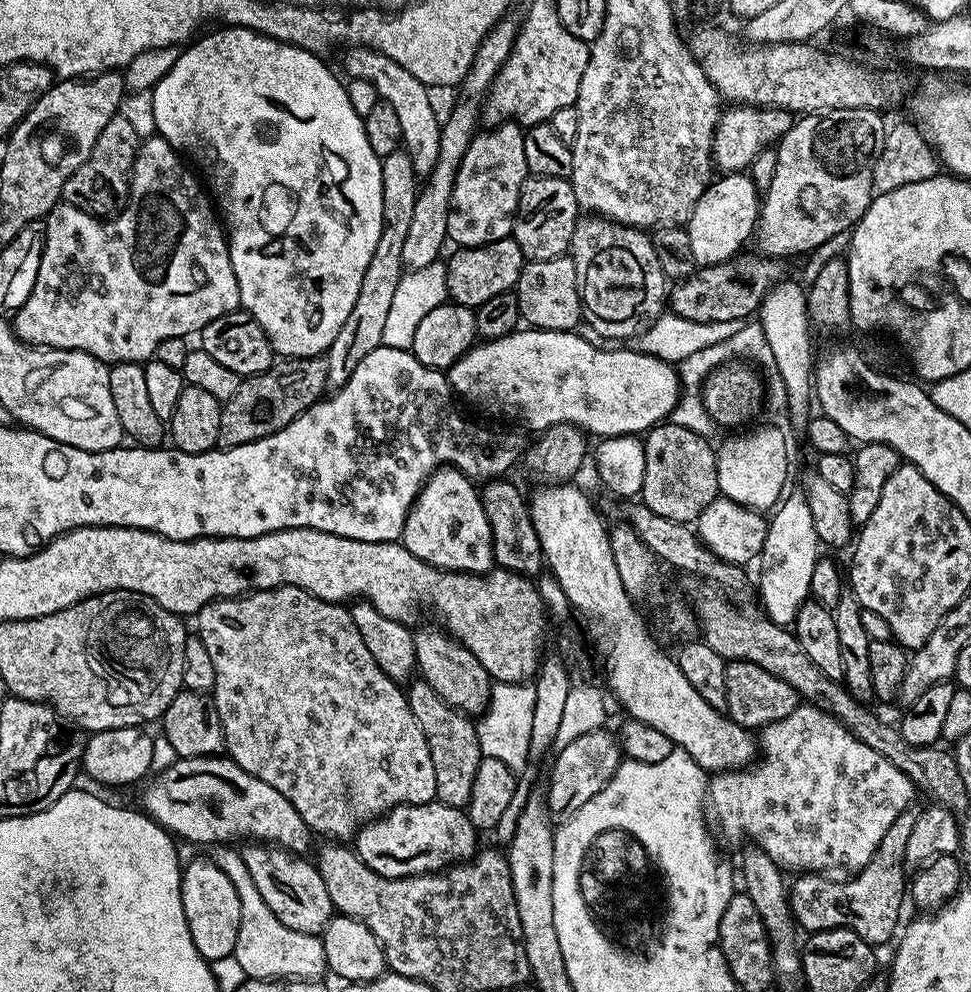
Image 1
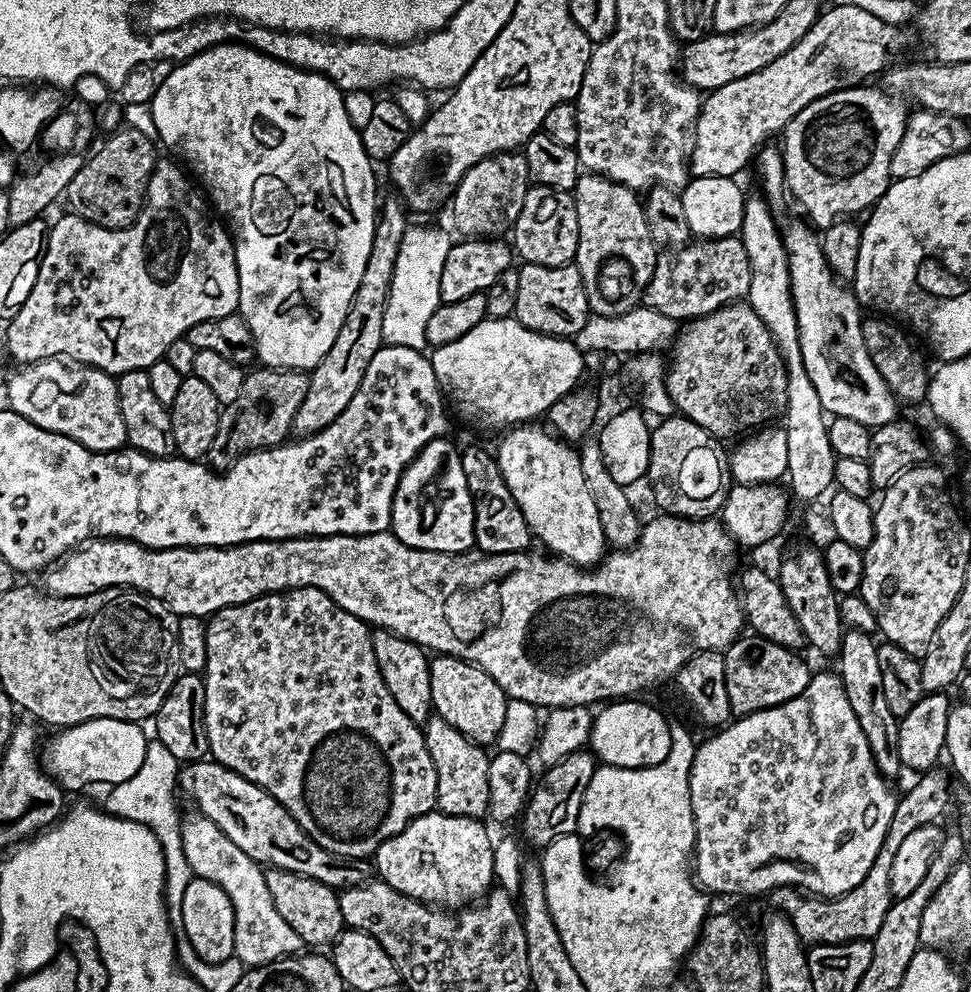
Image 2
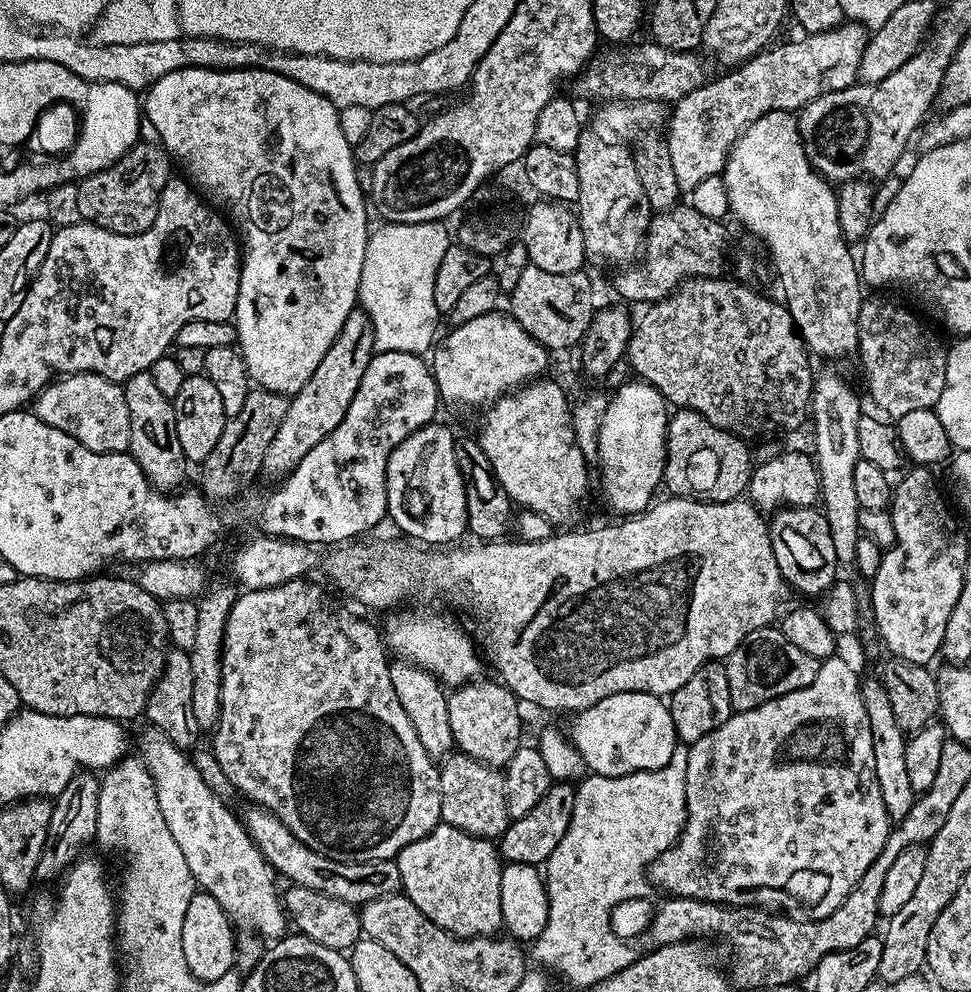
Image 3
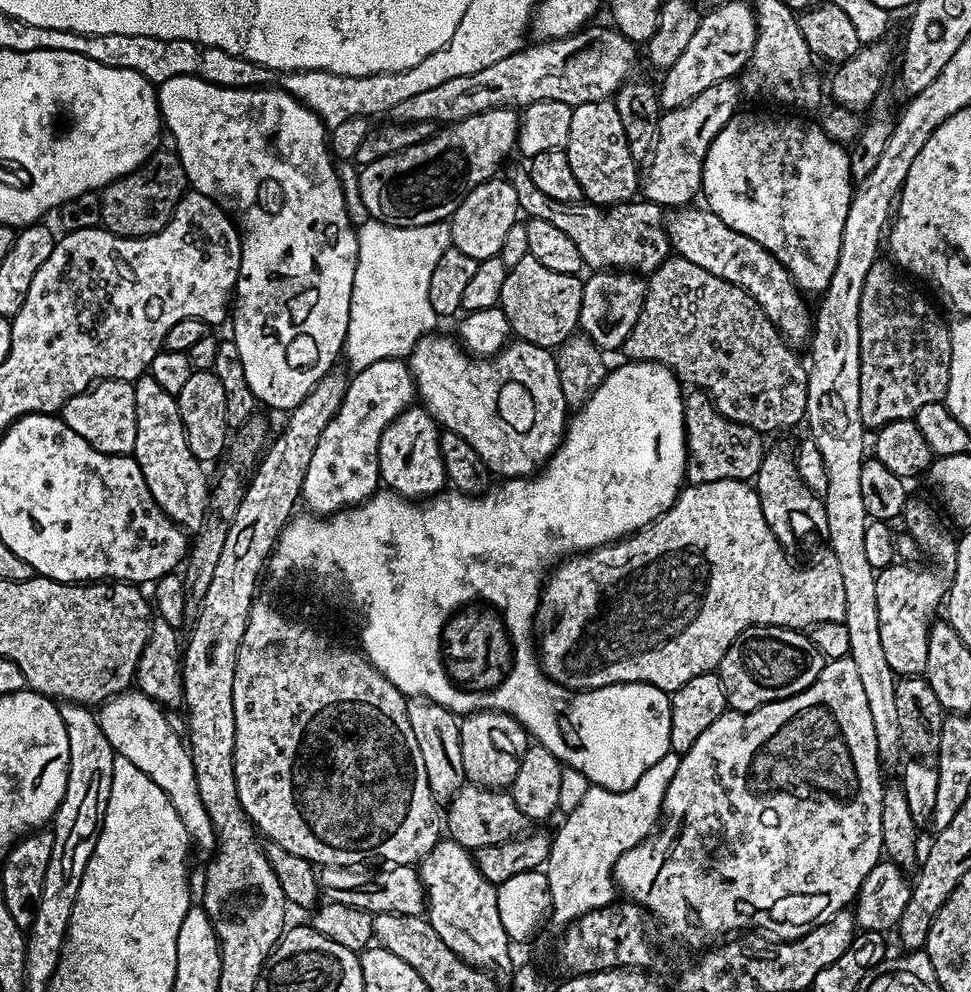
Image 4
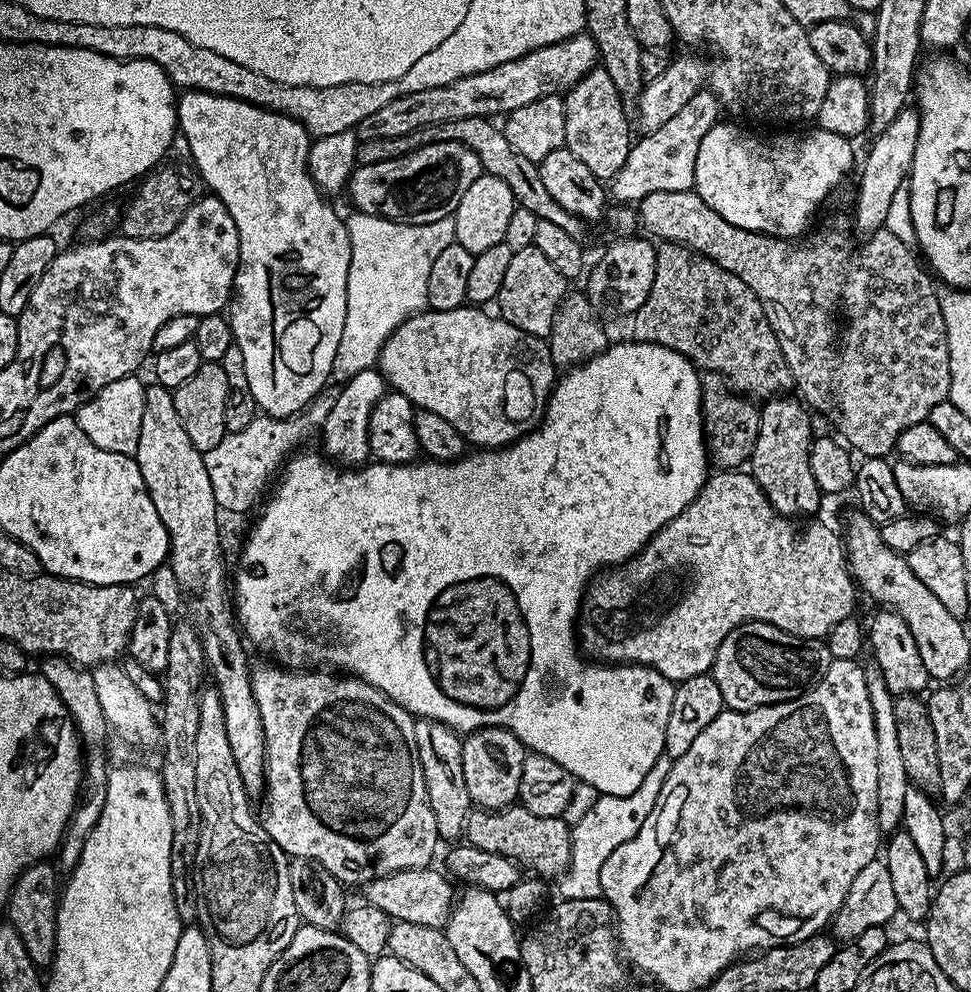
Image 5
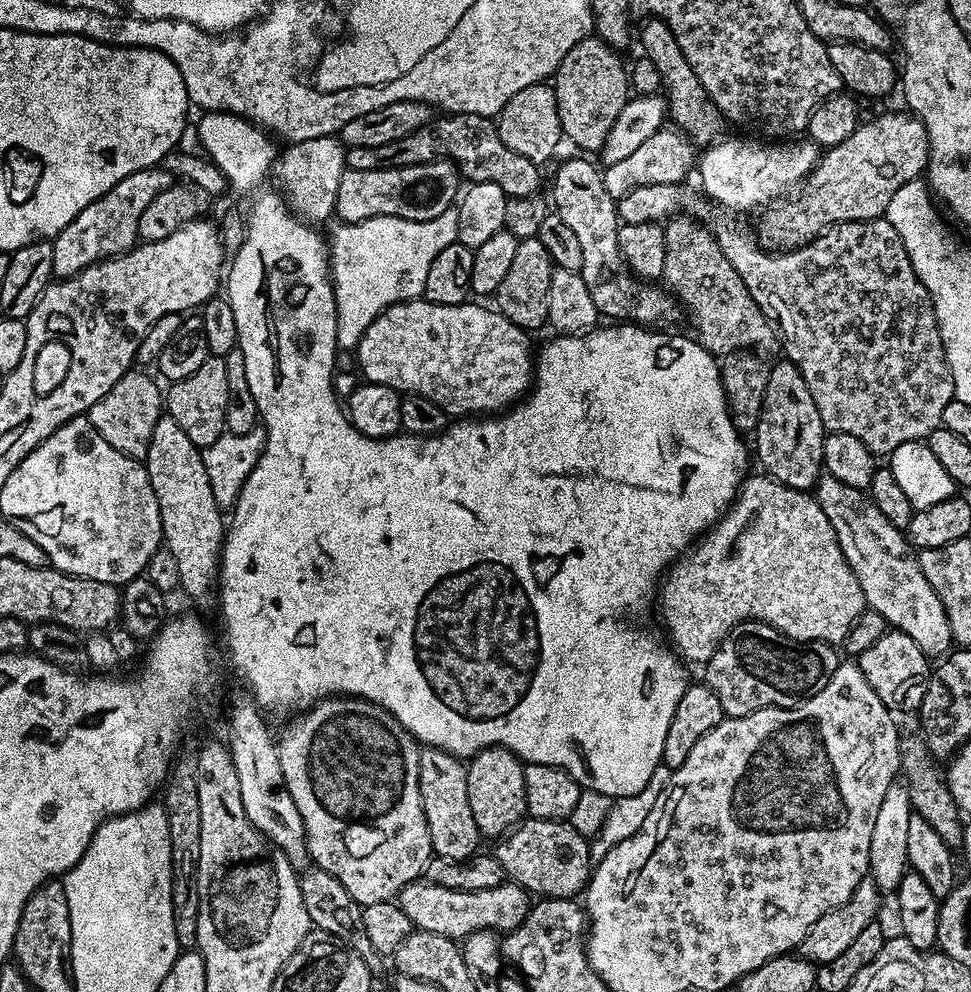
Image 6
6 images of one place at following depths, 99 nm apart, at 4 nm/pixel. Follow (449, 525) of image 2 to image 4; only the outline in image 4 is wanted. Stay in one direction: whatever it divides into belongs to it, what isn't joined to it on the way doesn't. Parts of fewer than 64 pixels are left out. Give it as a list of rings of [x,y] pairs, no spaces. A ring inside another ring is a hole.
[[[413,406],[398,414],[398,418],[382,430],[382,442],[378,442],[381,481],[391,491],[413,502],[437,495],[446,484],[440,449],[441,431],[436,419],[422,406]]]

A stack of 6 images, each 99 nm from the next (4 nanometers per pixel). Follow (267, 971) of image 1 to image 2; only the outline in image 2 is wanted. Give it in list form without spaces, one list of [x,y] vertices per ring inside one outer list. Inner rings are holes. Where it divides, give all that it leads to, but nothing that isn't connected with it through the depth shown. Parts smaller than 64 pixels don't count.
[[[185,815],[180,822],[182,850],[186,850],[186,862],[190,862],[193,877],[222,886],[226,898],[230,898],[230,906],[234,906],[235,959],[240,959],[244,966],[255,966],[269,964],[283,956],[297,955],[302,942],[298,934],[290,930],[290,922],[286,922],[274,907],[274,898],[270,898],[270,890],[266,887],[265,869],[250,858],[250,854],[238,850],[238,846],[234,846],[234,842],[230,842],[230,838],[210,822],[210,818],[191,815]]]

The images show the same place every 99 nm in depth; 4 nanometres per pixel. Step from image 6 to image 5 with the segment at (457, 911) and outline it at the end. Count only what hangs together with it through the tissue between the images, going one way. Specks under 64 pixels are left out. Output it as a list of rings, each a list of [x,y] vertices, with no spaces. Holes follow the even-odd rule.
[[[439,867],[411,868],[401,872],[391,872],[388,876],[380,876],[363,885],[363,899],[367,903],[378,906],[393,921],[418,922],[418,926],[430,926],[443,929],[454,907],[453,885],[449,877]]]

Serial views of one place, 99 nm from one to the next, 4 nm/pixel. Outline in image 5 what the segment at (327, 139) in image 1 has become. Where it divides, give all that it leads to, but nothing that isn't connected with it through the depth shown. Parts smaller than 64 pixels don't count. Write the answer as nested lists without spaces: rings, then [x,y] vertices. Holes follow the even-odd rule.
[[[185,91],[176,102],[178,131],[190,142],[191,163],[204,181],[204,187],[211,195],[218,197],[226,206],[234,226],[238,226],[240,239],[240,265],[236,271],[236,283],[232,289],[230,301],[230,319],[232,339],[242,350],[242,359],[246,362],[246,379],[250,382],[250,394],[254,394],[257,409],[270,416],[290,416],[302,411],[315,396],[329,383],[334,366],[334,354],[338,342],[342,342],[342,326],[346,322],[346,290],[348,289],[348,267],[350,266],[350,238],[348,225],[327,204],[325,193],[312,181],[308,173],[308,150],[310,137],[299,120],[290,118],[281,112],[272,112],[268,108],[259,108],[250,102],[235,100],[229,96],[215,96],[209,92]]]

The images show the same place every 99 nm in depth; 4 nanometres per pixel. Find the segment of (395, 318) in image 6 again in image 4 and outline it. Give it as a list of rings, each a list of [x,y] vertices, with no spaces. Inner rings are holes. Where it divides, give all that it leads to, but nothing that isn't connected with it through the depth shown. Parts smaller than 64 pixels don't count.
[[[429,334],[412,347],[406,363],[416,383],[419,403],[441,429],[462,434],[474,446],[489,473],[500,478],[531,476],[540,471],[555,454],[570,419],[570,407],[563,397],[556,357],[542,346],[524,340],[509,342],[494,356],[473,358],[455,339]]]

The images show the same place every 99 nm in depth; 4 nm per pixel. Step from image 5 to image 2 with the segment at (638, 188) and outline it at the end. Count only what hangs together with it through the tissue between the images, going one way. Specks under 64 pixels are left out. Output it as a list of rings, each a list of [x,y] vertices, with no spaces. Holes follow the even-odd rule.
[[[834,4],[830,9],[827,7],[816,17],[814,26],[802,36],[802,42],[790,46],[782,58],[774,58],[770,66],[762,66],[762,70],[746,74],[746,78],[738,78],[738,82],[726,82],[726,86],[718,86],[703,97],[696,119],[696,137],[690,161],[691,175],[739,177],[739,172],[748,163],[753,163],[762,145],[771,141],[775,132],[776,135],[783,133],[791,120],[810,102],[845,85],[842,71],[851,72],[856,78],[883,73],[889,65],[888,60],[909,46],[910,36],[906,30],[897,24],[886,23],[857,6]]]

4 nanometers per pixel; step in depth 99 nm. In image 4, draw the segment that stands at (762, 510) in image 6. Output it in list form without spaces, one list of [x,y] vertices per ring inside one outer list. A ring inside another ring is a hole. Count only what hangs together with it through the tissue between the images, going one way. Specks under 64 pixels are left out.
[[[719,480],[705,484],[693,484],[681,487],[680,495],[653,523],[647,528],[639,528],[631,536],[617,540],[614,544],[603,544],[591,552],[573,554],[560,561],[551,569],[544,581],[540,594],[540,605],[536,611],[535,631],[538,633],[538,655],[540,667],[556,684],[562,684],[573,690],[585,688],[601,688],[622,682],[642,682],[650,686],[658,686],[658,690],[673,693],[690,678],[698,678],[698,674],[715,672],[719,669],[726,650],[748,628],[762,624],[779,628],[811,629],[814,624],[844,619],[846,593],[842,591],[842,574],[838,570],[838,558],[824,554],[813,562],[809,568],[788,568],[789,553],[780,547],[775,534],[770,530],[766,518],[762,514],[760,499],[755,487],[747,480]]]

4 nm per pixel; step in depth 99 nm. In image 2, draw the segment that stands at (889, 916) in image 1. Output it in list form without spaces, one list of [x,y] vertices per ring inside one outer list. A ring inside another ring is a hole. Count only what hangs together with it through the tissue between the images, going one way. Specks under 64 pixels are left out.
[[[929,770],[923,773],[917,779],[920,781],[904,797],[901,795],[897,799],[894,818],[890,818],[890,826],[878,850],[878,858],[874,858],[874,866],[870,866],[866,878],[862,878],[862,882],[858,882],[854,890],[841,896],[817,898],[791,886],[775,889],[774,897],[776,896],[776,904],[780,907],[777,909],[788,917],[805,945],[844,944],[847,940],[871,941],[878,934],[878,926],[882,926],[882,918],[886,918],[886,910],[890,910],[894,899],[891,890],[891,866],[902,838],[907,838],[912,831],[918,830],[918,826],[937,823],[948,804],[950,806],[949,773],[940,771]]]

